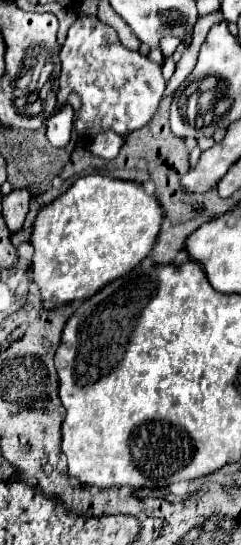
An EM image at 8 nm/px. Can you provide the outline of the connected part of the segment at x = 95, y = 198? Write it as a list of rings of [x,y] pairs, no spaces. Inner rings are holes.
[[[84,175],[52,203],[44,205],[34,221],[30,279],[38,285],[42,307],[54,309],[82,301],[106,283],[134,269],[150,251],[162,223],[162,207],[140,183]]]

